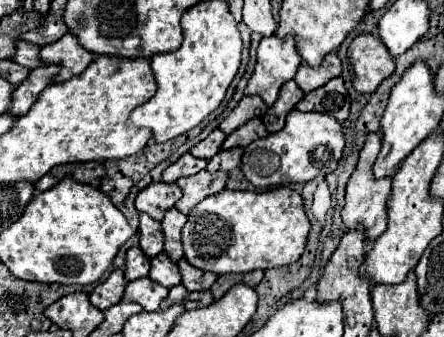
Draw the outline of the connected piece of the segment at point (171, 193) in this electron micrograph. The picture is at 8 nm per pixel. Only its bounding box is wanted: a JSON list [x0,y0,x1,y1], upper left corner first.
[136,182,182,220]

